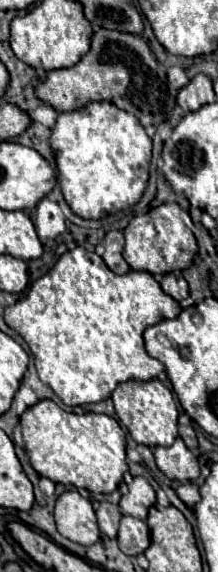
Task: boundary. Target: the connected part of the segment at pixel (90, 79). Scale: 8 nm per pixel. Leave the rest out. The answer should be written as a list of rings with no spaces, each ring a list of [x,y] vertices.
[[[99,29],[91,39],[91,49],[81,57],[79,63],[67,69],[55,69],[47,73],[45,83],[37,83],[35,93],[41,101],[61,111],[73,111],[85,107],[89,101],[113,101],[113,91],[117,85],[117,99],[131,97],[133,115],[141,119],[141,125],[159,125],[167,119],[171,111],[169,87],[163,65],[155,59],[149,45],[141,35],[119,33],[109,29]]]

